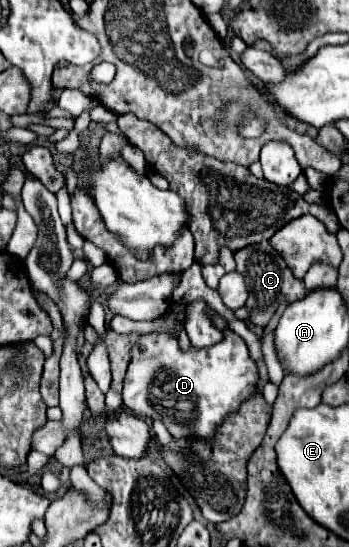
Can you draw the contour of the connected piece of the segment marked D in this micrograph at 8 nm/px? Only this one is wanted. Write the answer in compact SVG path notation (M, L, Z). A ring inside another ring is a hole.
M221 329L223 339L211 347L179 349L179 339L169 333L141 335L131 347L131 361L123 383L123 405L137 415L159 419L175 439L213 439L219 423L257 391L259 373L245 341L231 329Z

